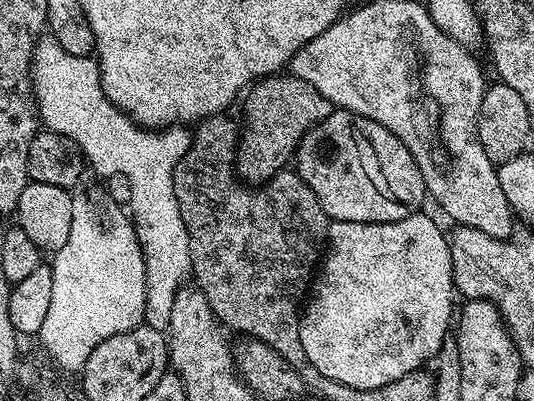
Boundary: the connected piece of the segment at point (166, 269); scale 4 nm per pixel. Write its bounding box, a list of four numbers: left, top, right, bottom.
[31,36,193,333]

